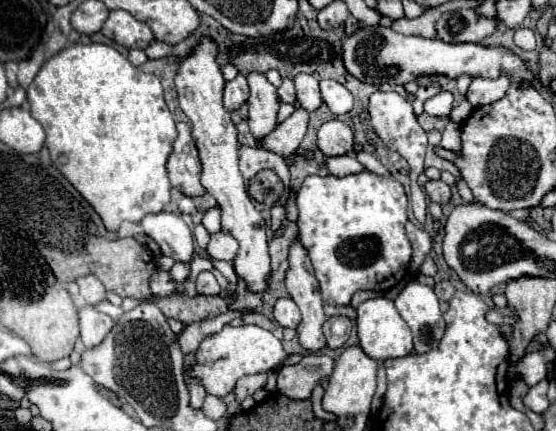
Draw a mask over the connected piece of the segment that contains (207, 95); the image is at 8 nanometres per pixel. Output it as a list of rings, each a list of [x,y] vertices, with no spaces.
[[[202,39],[194,53],[180,63],[176,75],[176,91],[182,111],[192,121],[192,135],[202,159],[202,185],[222,209],[222,231],[230,233],[240,243],[240,251],[234,259],[234,269],[248,283],[248,287],[258,293],[266,289],[266,281],[270,277],[266,223],[260,211],[250,201],[242,181],[242,173],[238,169],[238,131],[230,119],[230,111],[226,111],[222,105],[224,83],[226,81],[222,77],[222,71],[220,67],[216,67],[216,43],[212,43],[210,39]]]

